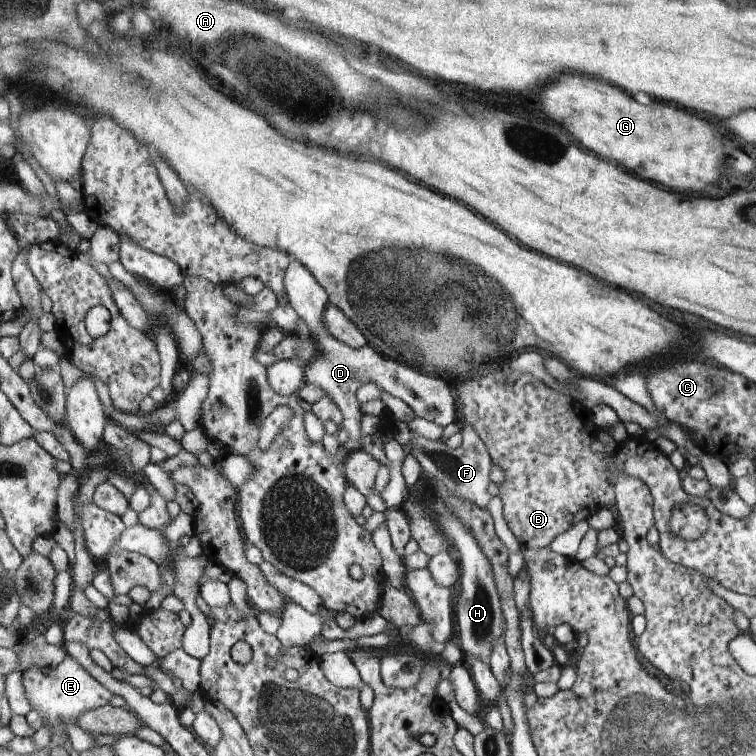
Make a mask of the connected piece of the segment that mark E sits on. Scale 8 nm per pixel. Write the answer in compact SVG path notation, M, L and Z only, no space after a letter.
M71 655L65 657L65 660L59 666L45 668L44 670L29 669L23 672L23 676L32 710L37 711L43 719L43 724L52 730L52 737L55 733L61 732L62 737L68 738L65 733L67 724L77 725L81 716L84 716L88 710L109 704L114 694Z

